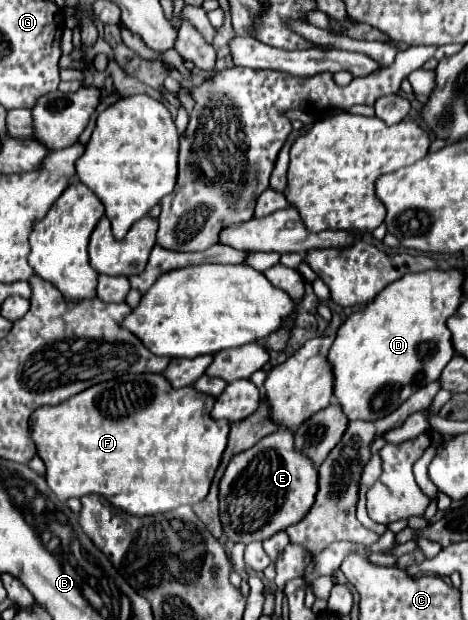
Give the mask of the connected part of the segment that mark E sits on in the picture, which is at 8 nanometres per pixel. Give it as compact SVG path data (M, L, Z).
M278 429L254 447L232 457L220 481L220 523L232 543L252 543L298 523L314 503L318 475L308 457L294 451L292 431Z

